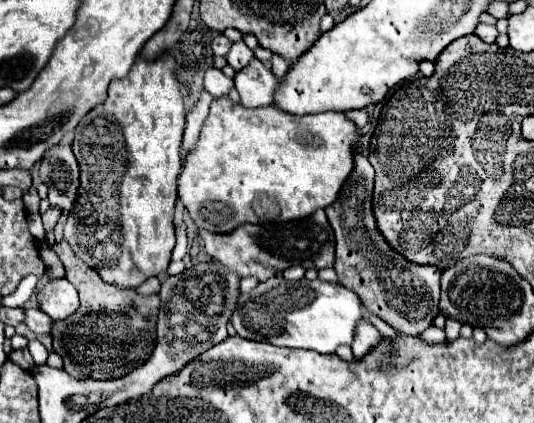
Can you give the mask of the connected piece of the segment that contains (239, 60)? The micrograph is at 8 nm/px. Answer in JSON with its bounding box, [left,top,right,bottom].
[226,39,254,71]

